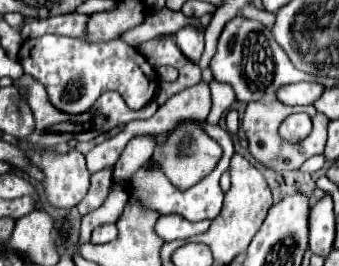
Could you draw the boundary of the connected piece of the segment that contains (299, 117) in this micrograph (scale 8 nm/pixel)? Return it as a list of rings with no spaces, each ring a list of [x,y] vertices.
[[[296,113],[288,116],[280,127],[280,135],[290,141],[302,141],[304,135],[308,135],[312,129],[312,121],[306,113]]]

